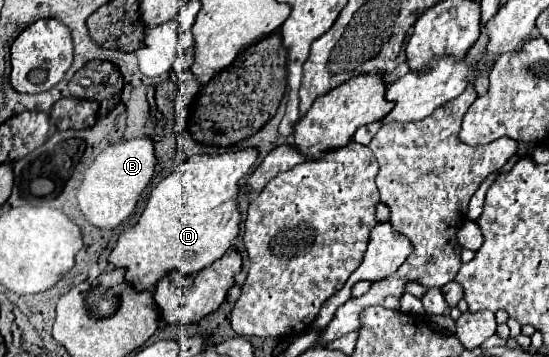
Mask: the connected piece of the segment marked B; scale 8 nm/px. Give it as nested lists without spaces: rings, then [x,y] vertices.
[[[135,138],[135,140],[125,140],[121,144],[113,144],[105,148],[95,162],[87,168],[83,184],[77,194],[77,202],[85,218],[103,230],[117,228],[125,218],[131,216],[131,212],[137,206],[139,196],[151,182],[155,174],[155,148],[153,140],[149,138]]]

